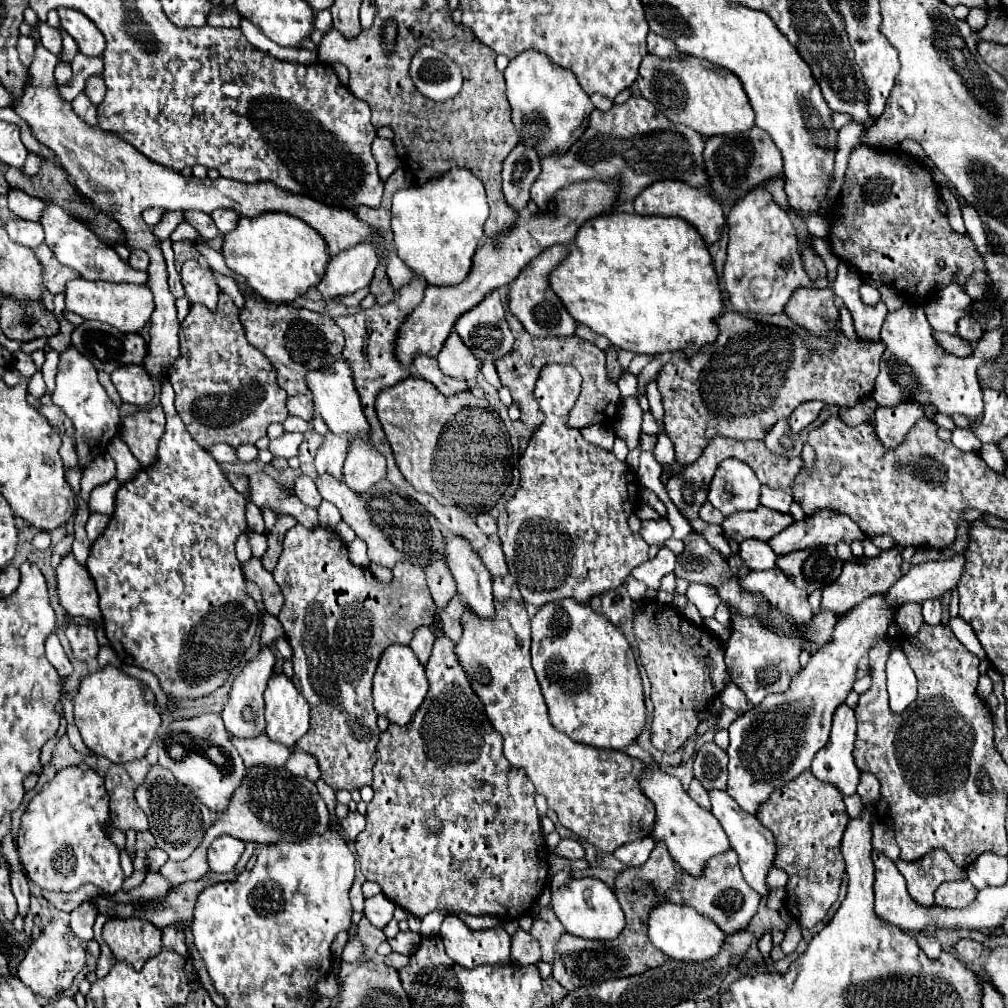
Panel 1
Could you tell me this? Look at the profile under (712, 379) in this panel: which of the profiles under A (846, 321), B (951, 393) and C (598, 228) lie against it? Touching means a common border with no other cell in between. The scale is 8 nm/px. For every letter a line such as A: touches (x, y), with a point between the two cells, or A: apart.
A: touches (849, 338)
B: touches (879, 364)
C: touches (705, 344)

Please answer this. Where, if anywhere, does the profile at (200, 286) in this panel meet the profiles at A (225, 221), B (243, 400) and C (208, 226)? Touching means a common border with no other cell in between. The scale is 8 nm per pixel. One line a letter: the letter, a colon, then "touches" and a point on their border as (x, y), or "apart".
A: apart
B: touches (209, 308)
C: apart

